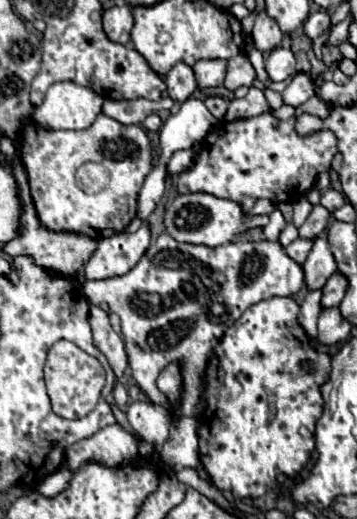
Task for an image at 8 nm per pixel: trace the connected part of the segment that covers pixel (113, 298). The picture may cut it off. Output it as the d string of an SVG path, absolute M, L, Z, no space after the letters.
M162 233L126 275L82 283L88 301L106 301L120 317L132 377L150 401L172 409L166 395L158 391L156 377L166 363L184 363L184 391L174 413L188 417L200 417L204 409L206 365L224 331L254 303L276 295L290 297L302 287L302 267L284 253L278 241L240 241L212 249L178 243L168 233Z

